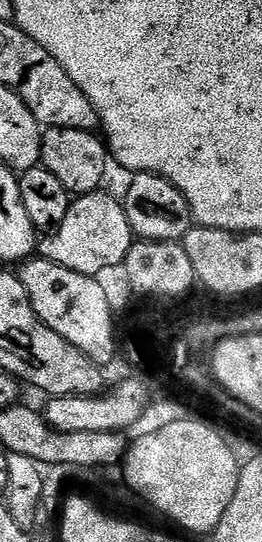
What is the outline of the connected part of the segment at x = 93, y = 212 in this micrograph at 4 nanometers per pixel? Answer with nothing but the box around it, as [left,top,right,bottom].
[38,190,134,276]

